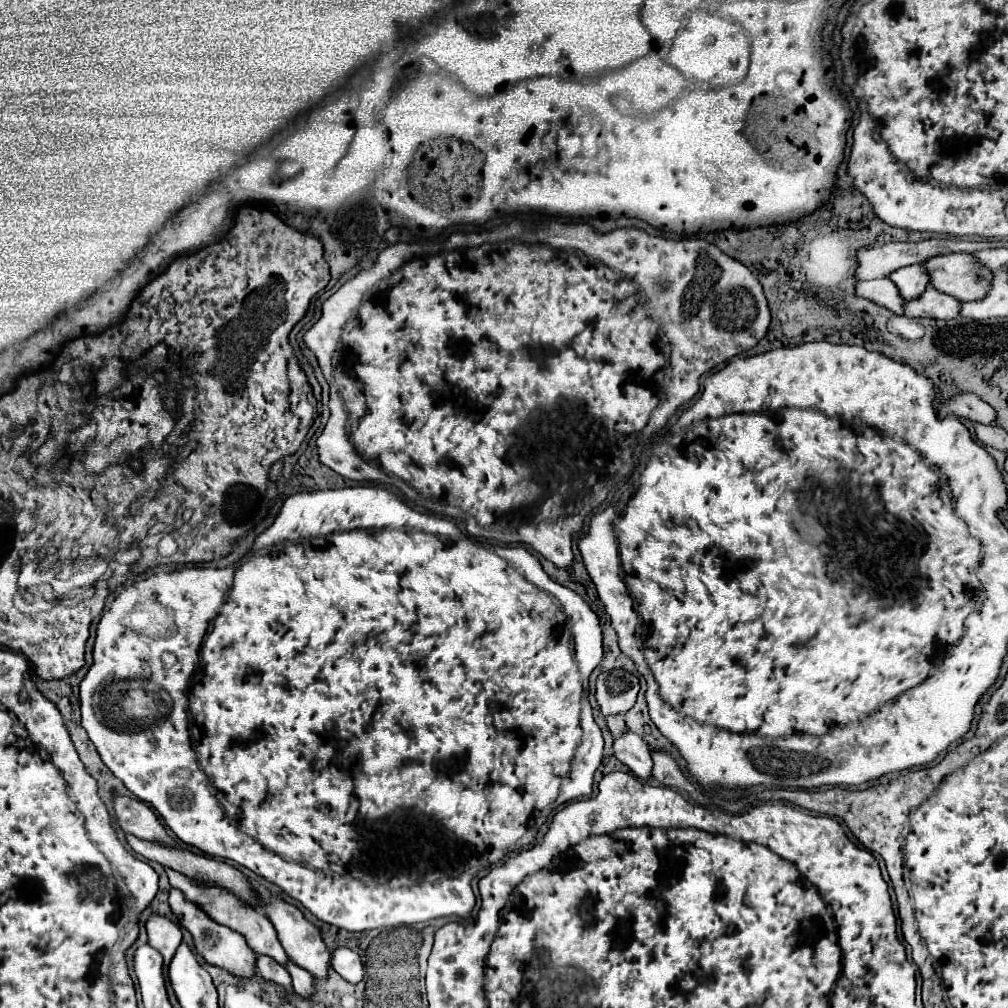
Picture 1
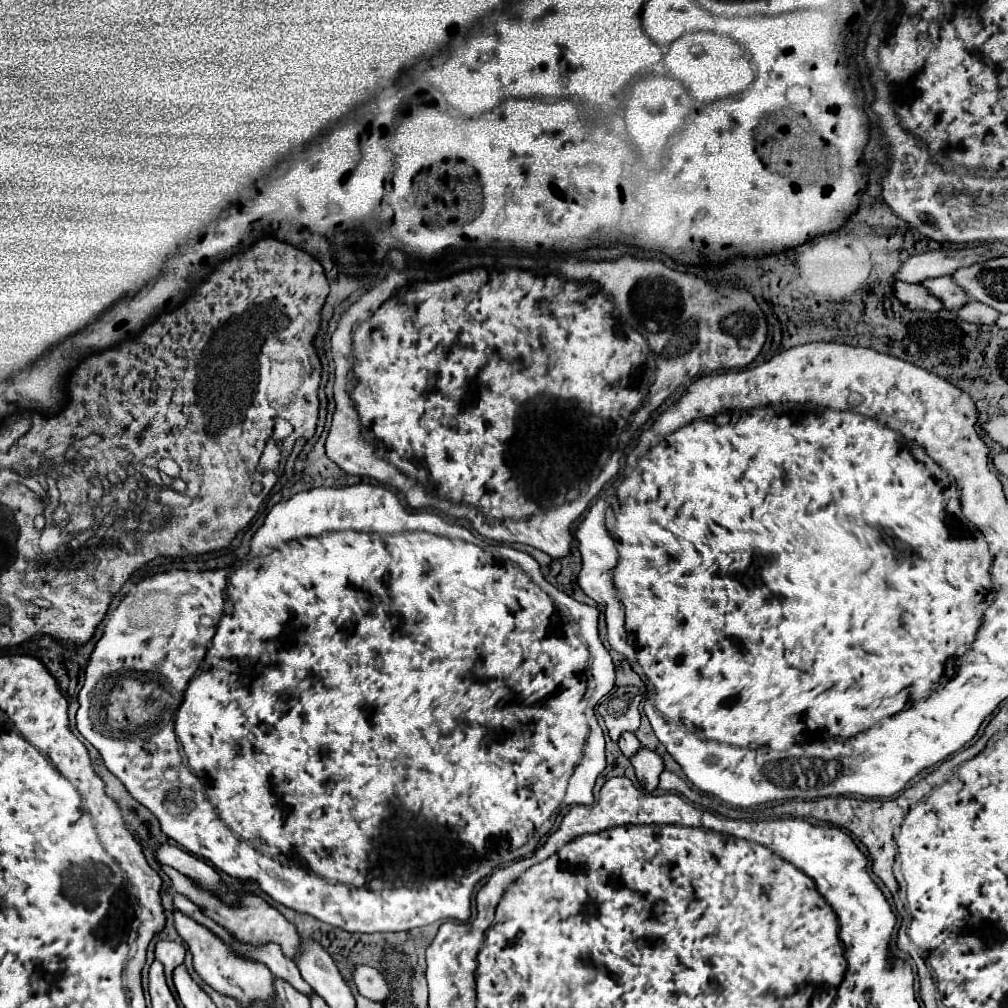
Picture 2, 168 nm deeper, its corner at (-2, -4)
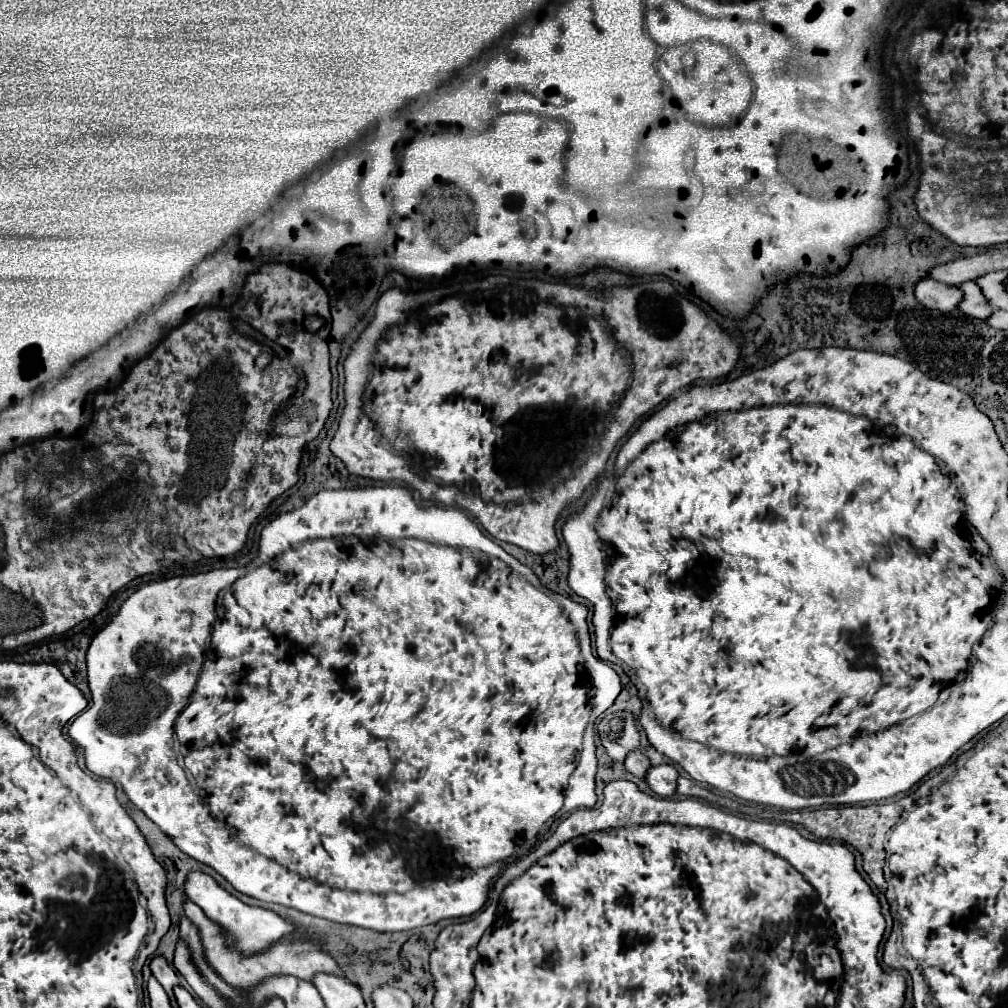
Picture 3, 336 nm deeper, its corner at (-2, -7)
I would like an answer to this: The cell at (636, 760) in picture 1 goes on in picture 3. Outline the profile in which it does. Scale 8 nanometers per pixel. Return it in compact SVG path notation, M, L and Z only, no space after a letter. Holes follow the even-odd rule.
M662 764L662 766L652 766L646 774L646 782L650 784L650 788L658 794L658 796L672 796L676 792L676 778L678 772L674 766L670 764Z

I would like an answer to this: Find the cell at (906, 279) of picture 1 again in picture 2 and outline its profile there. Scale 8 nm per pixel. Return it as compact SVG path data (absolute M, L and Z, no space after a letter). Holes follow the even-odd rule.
M952 277L926 279L922 285L928 287L928 291L932 291L934 295L938 295L938 299L944 303L944 309L948 311L956 311L968 301L968 295L952 281Z

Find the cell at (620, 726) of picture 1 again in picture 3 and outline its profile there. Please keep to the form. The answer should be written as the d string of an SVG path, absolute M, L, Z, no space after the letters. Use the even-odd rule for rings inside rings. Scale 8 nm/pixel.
M634 750L628 754L628 758L624 760L624 766L630 774L634 774L636 778L646 778L646 772L650 768L650 760L640 752L640 750Z

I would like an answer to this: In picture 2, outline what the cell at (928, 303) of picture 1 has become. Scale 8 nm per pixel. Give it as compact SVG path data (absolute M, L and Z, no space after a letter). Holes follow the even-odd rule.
M970 299L964 307L960 307L960 311L956 311L956 315L962 321L968 321L968 323L986 323L986 325L992 325L996 321L996 317L998 317L998 311L994 311L992 307L986 307L980 301Z

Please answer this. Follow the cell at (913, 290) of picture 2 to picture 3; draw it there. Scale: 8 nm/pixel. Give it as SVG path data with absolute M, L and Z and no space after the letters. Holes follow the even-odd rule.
M932 278L920 280L916 286L916 298L920 304L932 310L952 312L962 302L962 290L960 286L946 286L944 282L936 282Z

